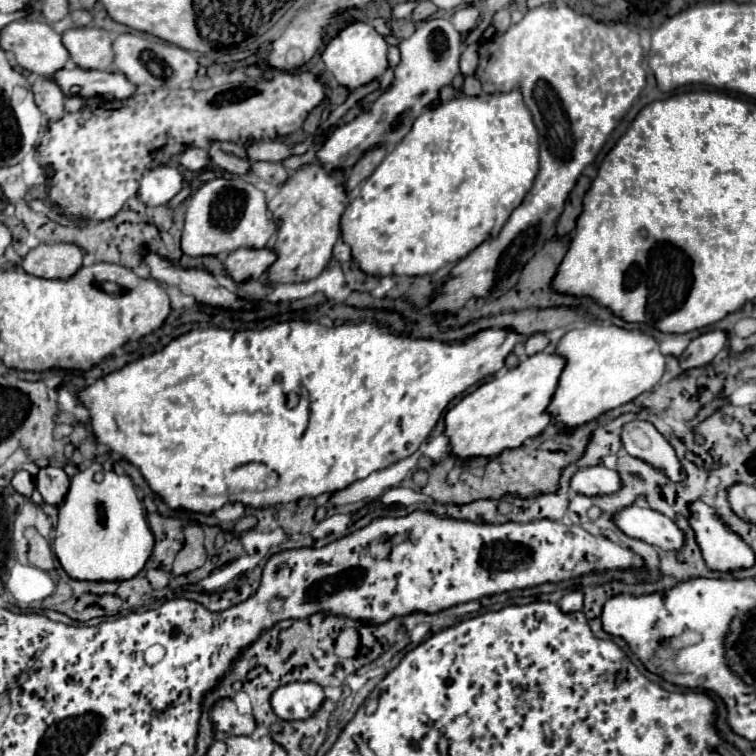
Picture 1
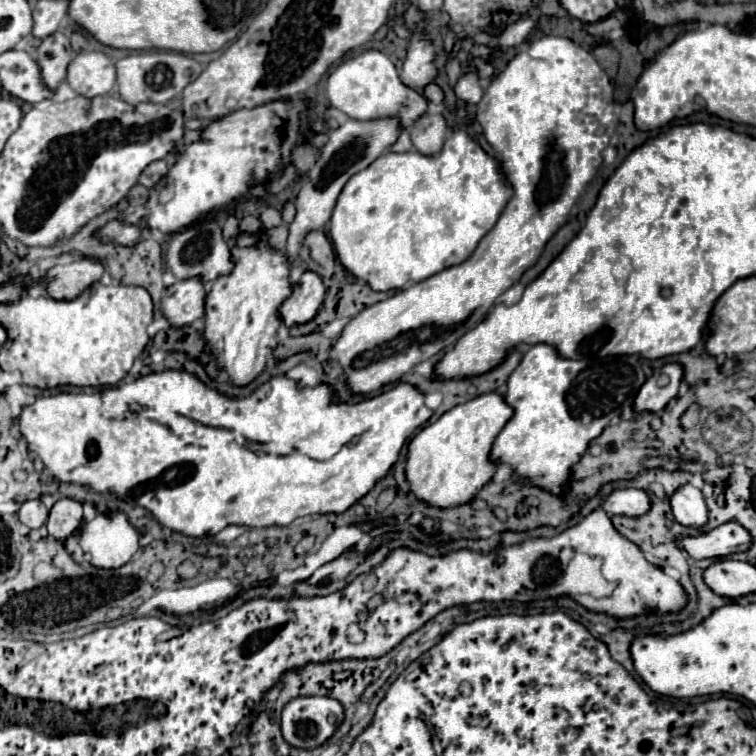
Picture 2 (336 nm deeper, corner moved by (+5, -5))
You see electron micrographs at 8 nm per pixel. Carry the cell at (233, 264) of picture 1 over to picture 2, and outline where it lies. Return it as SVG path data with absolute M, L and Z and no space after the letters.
M200 278L176 282L162 296L162 314L170 326L184 328L202 318L202 298L206 290Z

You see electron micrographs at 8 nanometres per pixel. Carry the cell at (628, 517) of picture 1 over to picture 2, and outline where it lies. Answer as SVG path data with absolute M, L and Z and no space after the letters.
M726 522L696 538L686 538L682 546L692 558L724 558L734 552L746 552L752 546L750 532L738 522Z

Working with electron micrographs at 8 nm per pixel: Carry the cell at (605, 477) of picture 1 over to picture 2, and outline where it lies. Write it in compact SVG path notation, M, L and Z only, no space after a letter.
M624 488L614 490L602 504L604 512L608 516L644 516L650 510L650 496L644 490L636 488Z

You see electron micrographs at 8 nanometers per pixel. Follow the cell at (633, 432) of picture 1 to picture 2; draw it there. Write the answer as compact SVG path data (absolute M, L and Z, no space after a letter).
M686 484L672 494L670 506L672 506L674 520L682 526L702 528L708 522L708 510L702 492L692 484Z

